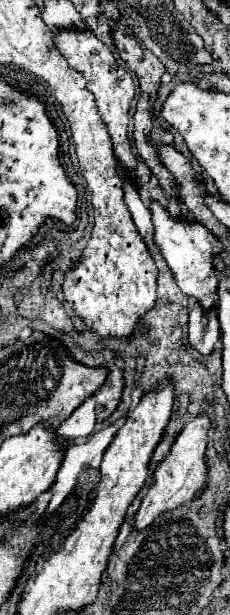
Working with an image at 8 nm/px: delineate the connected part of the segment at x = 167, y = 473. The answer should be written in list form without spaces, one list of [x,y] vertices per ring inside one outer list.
[[[198,416],[192,418],[184,430],[178,434],[174,446],[170,448],[170,454],[158,464],[156,472],[154,472],[154,484],[148,490],[148,494],[144,496],[140,510],[136,512],[136,530],[144,530],[144,526],[148,526],[148,522],[152,522],[152,518],[156,518],[156,514],[162,514],[166,510],[172,510],[176,506],[182,506],[184,502],[190,502],[198,496],[198,492],[204,488],[206,482],[206,462],[204,462],[204,450],[206,450],[206,440],[208,440],[208,418],[206,416]]]

